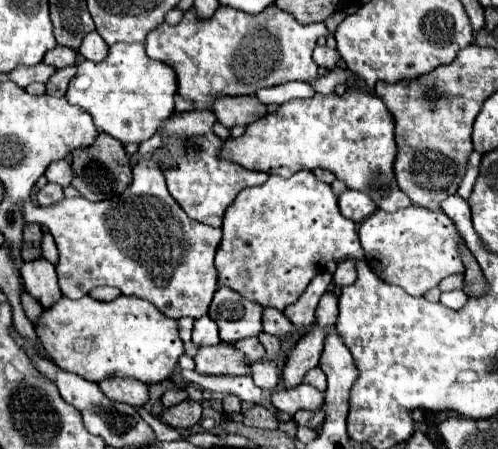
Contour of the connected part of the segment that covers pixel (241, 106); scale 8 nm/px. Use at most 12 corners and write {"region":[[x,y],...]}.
{"region":[[218,96],[212,112],[226,126],[248,126],[268,108],[254,96]]}

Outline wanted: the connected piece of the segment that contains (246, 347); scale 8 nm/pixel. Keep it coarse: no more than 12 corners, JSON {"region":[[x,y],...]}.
{"region":[[249,337],[234,344],[250,366],[262,362],[264,346],[257,337]]}

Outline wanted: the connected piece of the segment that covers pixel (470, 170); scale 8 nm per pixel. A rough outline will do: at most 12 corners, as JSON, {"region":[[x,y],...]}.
{"region":[[470,152],[458,194],[468,200],[478,178],[480,154]]}

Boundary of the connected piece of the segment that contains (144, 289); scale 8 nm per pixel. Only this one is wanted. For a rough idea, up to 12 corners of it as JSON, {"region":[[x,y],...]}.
{"region":[[148,158],[116,200],[24,204],[66,298],[96,286],[206,314],[222,230]]}

